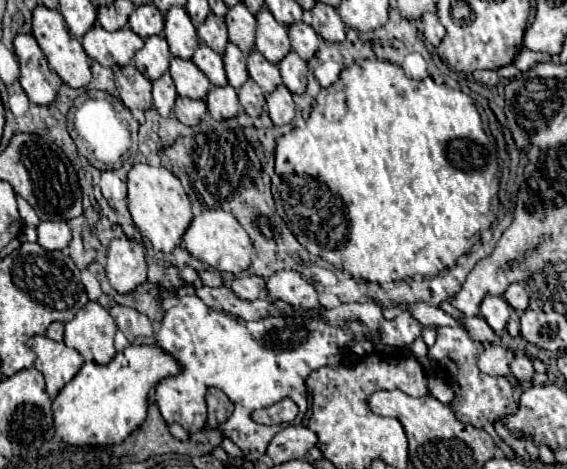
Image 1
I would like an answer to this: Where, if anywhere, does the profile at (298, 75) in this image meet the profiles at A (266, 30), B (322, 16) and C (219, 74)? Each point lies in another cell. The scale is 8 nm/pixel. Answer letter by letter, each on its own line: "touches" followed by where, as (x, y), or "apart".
A: touches (283, 57)
B: apart
C: apart

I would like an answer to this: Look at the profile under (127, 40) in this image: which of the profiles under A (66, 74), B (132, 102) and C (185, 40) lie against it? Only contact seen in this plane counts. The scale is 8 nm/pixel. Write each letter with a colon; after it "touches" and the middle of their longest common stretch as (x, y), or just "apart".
A: touches (84, 50)
B: touches (122, 66)
C: apart

